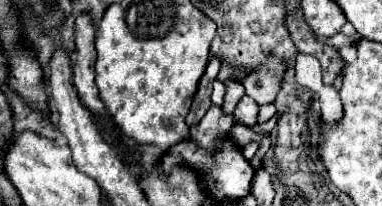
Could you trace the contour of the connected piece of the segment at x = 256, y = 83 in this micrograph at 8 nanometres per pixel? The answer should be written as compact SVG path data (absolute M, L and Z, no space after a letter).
M269 56L257 70L247 74L241 82L247 94L251 94L259 104L273 104L281 90L285 70L287 66L283 60Z

